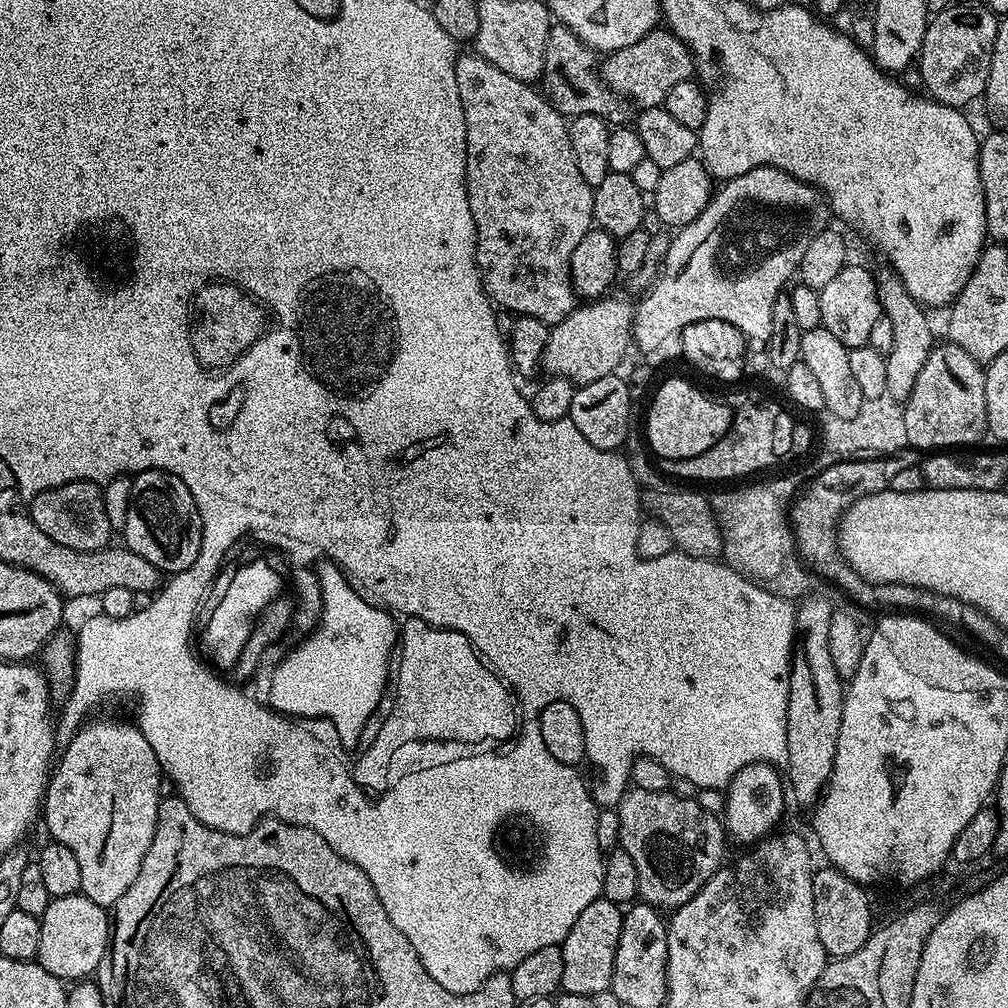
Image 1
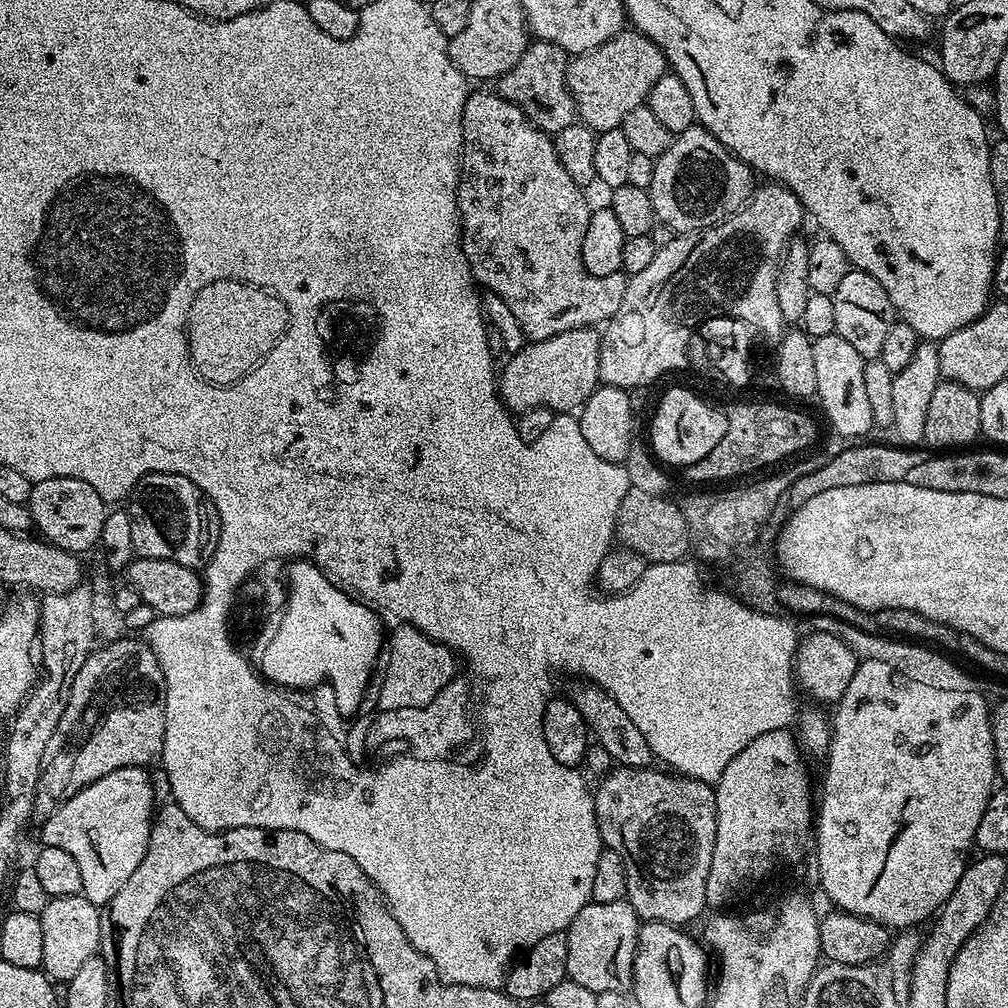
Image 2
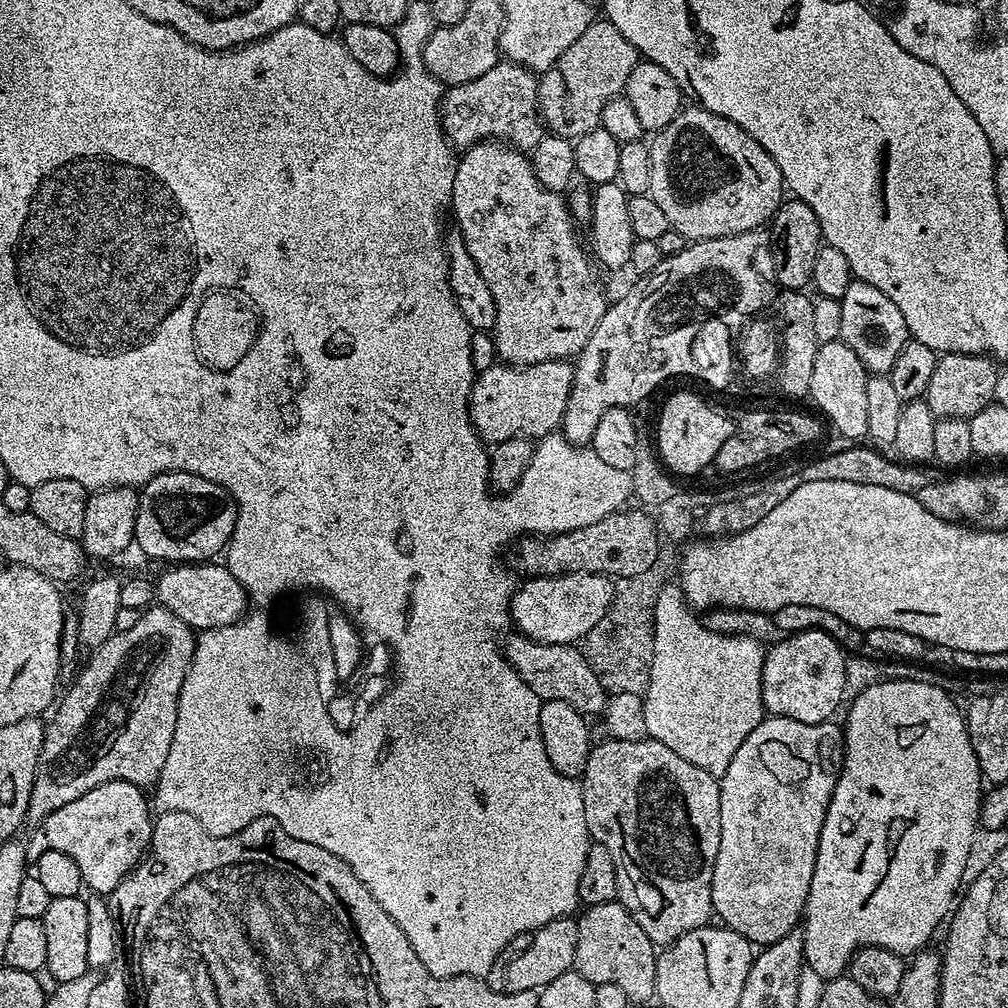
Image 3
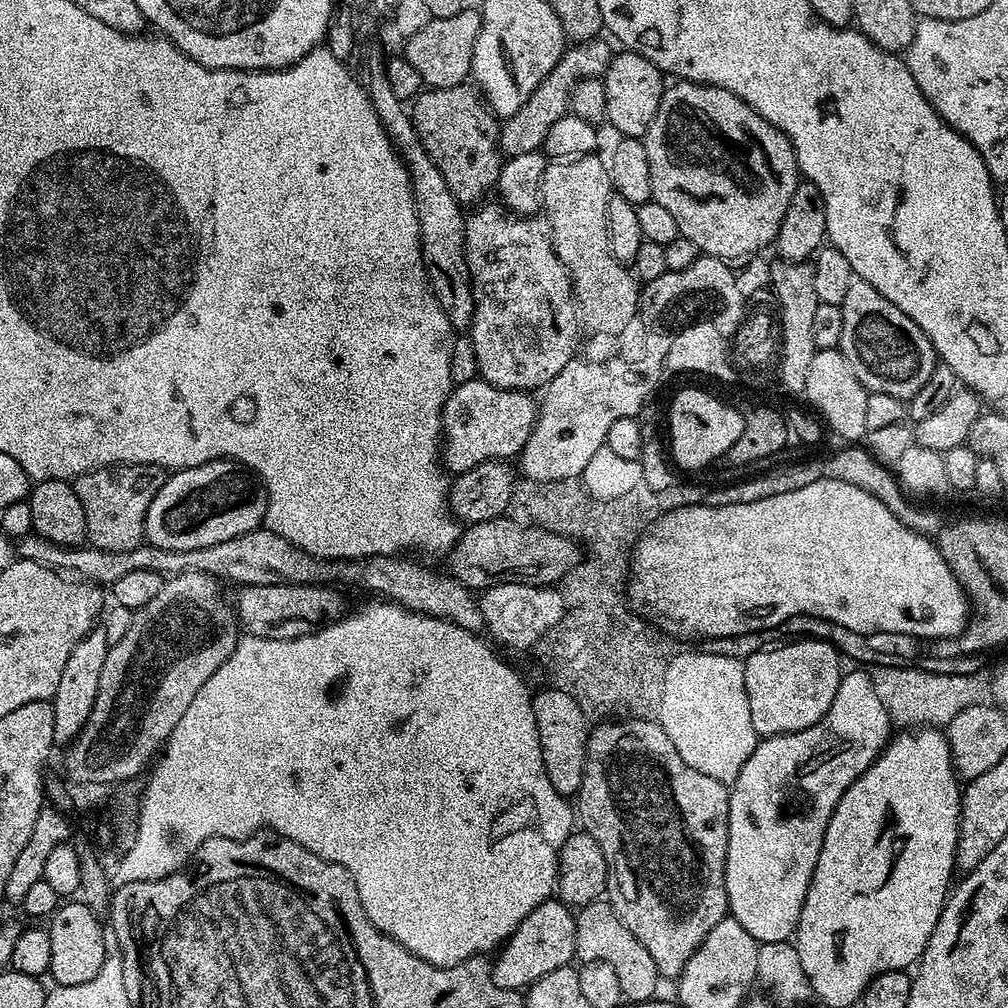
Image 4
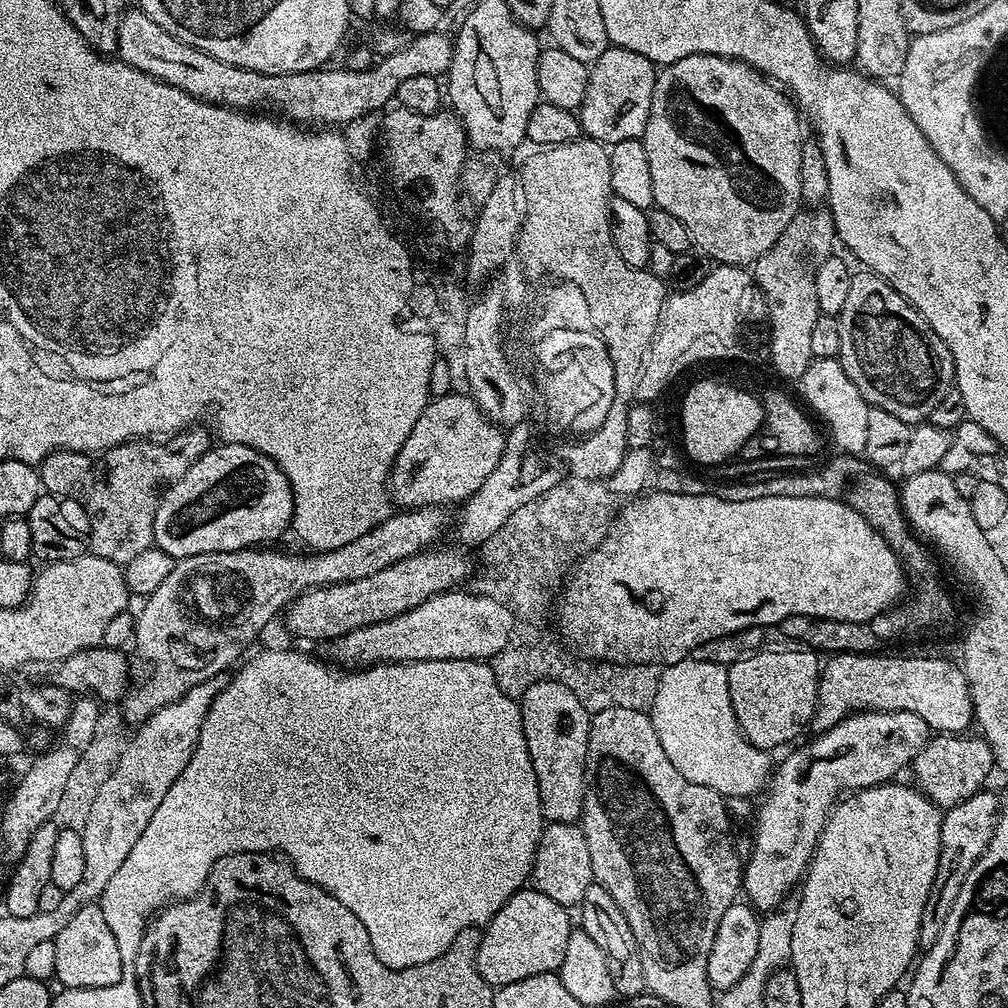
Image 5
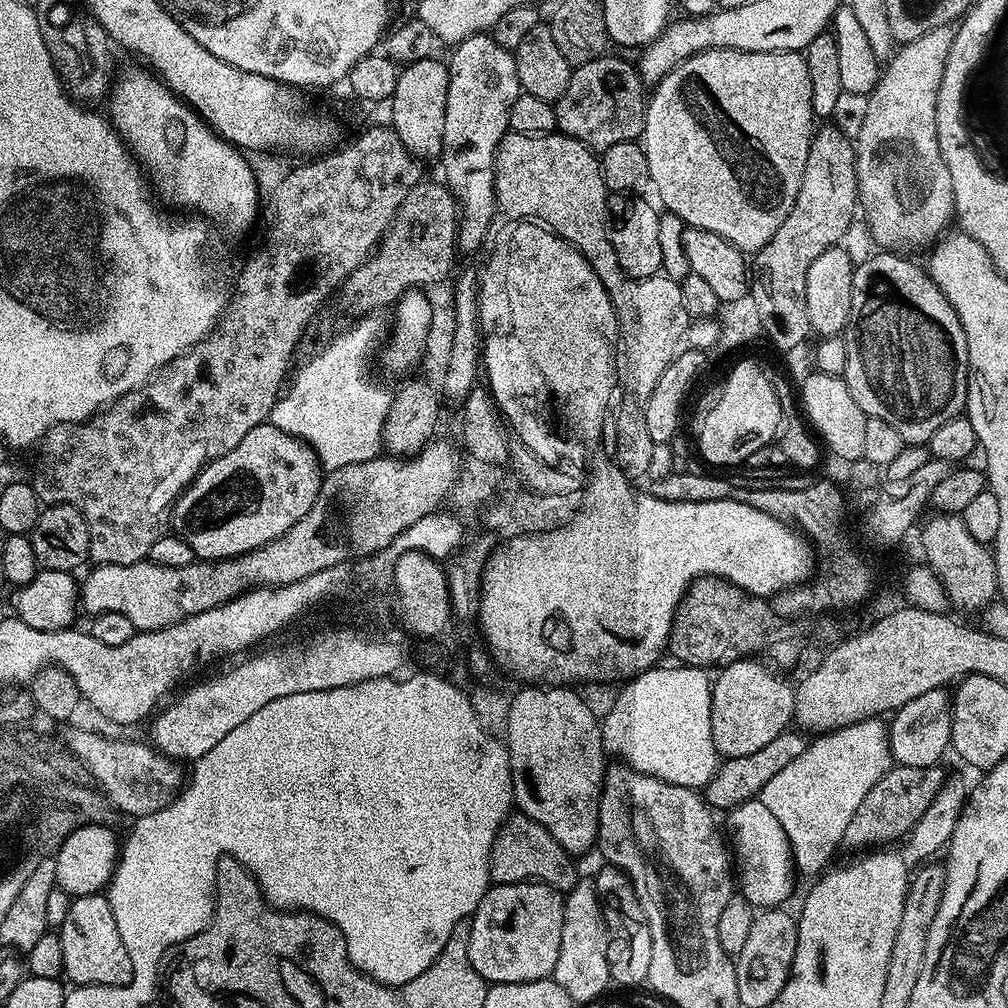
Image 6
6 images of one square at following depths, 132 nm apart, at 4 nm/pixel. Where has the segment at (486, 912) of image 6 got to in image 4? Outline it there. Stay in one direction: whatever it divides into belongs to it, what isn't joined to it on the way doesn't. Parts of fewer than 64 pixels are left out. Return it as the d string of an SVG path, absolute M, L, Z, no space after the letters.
M556 898L543 900L537 908L530 910L530 914L526 914L526 918L522 918L522 922L499 949L500 957L492 964L494 982L498 982L498 986L527 990L531 984L538 982L538 978L542 978L542 974L569 967L576 955L575 933L573 909Z

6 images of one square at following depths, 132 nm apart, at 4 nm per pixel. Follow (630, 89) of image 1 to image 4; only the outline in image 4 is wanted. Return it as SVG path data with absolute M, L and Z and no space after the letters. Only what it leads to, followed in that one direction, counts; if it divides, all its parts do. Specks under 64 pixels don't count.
M604 38L576 42L565 47L564 52L560 55L560 61L554 66L554 70L550 70L550 74L546 74L546 78L542 78L542 82L536 87L534 94L530 94L530 98L526 98L526 102L512 117L501 123L501 153L505 157L510 157L543 149L546 130L550 130L550 126L554 126L554 122L558 122L558 118L569 115L572 92L577 83L581 80L603 77L613 55L613 45Z

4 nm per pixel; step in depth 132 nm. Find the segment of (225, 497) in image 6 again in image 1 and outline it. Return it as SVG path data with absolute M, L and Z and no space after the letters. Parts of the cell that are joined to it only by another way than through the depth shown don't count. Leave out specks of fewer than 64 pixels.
M158 470L135 473L132 481L132 501L122 535L123 543L129 550L141 558L146 558L146 562L150 562L150 566L154 566L162 574L175 574L194 566L198 550L202 546L202 518L198 514L194 494L186 490L186 482L182 482L182 478L174 478L174 474Z

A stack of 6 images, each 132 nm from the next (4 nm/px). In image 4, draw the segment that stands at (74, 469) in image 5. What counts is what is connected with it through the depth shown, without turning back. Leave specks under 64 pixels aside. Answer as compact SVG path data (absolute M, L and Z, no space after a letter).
M110 464L75 477L71 486L74 494L78 494L78 502L82 502L82 510L86 510L87 543L93 548L115 552L134 550L145 543L146 514L165 479L165 469L153 464Z

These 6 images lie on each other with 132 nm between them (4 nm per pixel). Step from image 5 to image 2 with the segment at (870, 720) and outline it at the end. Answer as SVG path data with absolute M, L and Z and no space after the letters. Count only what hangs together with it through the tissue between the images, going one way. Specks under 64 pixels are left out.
M779 728L778 730L770 730L770 734L762 734L762 738L754 738L754 742L750 742L750 746L746 746L746 750L742 750L742 754L738 754L734 758L734 762L730 762L730 766L726 766L726 770L722 770L722 778L717 780L714 785L716 794L716 841L714 842L714 858L710 862L710 874L706 878L706 905L709 909L723 909L747 884L756 884L759 880L766 879L775 868L780 868L783 864L796 864L803 858L804 847L807 844L809 847L810 837L814 832L814 788L812 792L812 780L808 777L807 762L809 763L797 743L797 737L788 728Z

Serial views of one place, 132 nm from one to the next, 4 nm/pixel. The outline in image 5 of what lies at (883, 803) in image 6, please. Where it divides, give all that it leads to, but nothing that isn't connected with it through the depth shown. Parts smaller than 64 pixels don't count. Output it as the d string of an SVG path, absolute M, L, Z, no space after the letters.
M936 734L913 758L910 772L916 775L915 787L935 802L937 808L947 810L981 791L985 787L984 779L987 778L988 771L993 771L993 768L991 748L985 739L977 738L972 744L971 752L967 742L959 735Z

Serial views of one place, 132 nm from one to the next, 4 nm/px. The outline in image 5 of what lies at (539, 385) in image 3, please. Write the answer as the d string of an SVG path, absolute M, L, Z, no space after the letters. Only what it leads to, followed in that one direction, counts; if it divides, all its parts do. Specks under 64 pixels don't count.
M449 394L429 399L422 410L418 422L414 422L414 430L410 430L410 438L402 446L396 461L392 463L392 475L388 478L388 491L401 509L411 510L425 508L431 504L437 506L459 505L468 500L490 478L494 466L504 453L505 433L500 425L490 422L482 414L480 407L467 394Z

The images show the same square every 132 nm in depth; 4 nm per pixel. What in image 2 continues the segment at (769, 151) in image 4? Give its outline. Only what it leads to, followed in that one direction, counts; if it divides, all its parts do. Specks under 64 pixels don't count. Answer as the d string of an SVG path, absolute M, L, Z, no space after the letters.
M693 126L673 135L670 146L655 157L654 178L647 188L654 202L657 221L670 226L677 234L712 228L748 203L754 191L754 173L714 134Z

